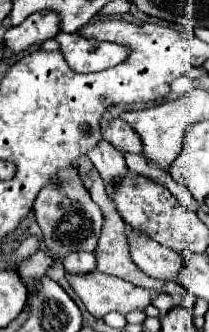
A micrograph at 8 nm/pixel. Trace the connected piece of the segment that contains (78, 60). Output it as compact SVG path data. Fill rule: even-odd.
M59 33L56 42L60 45L60 52L64 54L68 66L74 72L98 72L106 70L118 62L122 62L128 50L112 42L86 39L79 33Z

